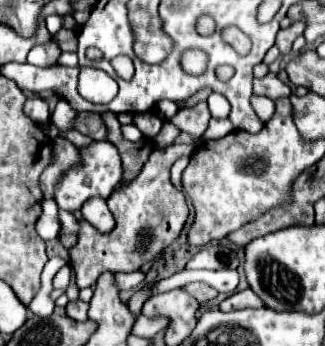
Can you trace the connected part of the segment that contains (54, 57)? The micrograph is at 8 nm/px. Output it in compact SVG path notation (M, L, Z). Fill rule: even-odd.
M49 38L47 42L35 44L35 46L31 48L31 52L29 52L29 56L27 56L27 62L33 64L33 66L43 66L43 68L45 68L45 66L57 64L59 56L61 56L59 44L57 44L53 38Z

